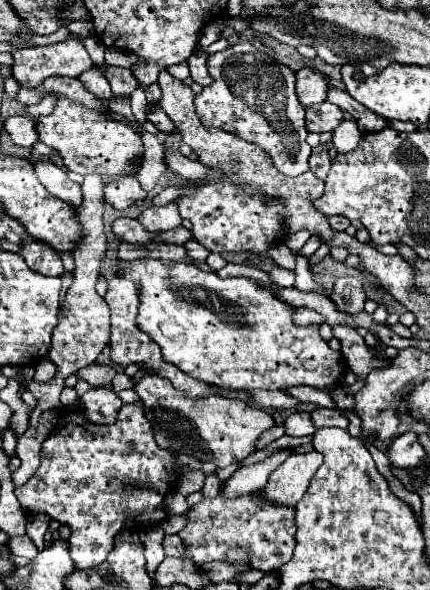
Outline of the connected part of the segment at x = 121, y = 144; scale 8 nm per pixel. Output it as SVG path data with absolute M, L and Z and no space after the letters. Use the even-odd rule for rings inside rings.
M58 95L58 105L48 117L38 117L38 135L40 141L46 143L48 147L56 149L64 165L80 175L86 173L98 173L104 179L118 175L118 173L130 173L130 165L136 157L142 157L144 147L140 133L134 127L108 121L104 113L90 111L64 95Z

